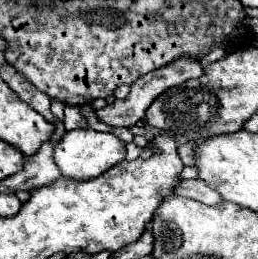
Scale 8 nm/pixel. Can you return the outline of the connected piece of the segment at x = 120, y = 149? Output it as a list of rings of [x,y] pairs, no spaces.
[[[90,127],[66,131],[62,135],[60,143],[56,143],[56,147],[54,147],[54,163],[60,169],[60,175],[76,179],[76,181],[88,181],[88,179],[102,175],[104,171],[108,171],[110,167],[120,163],[124,159],[124,155],[126,155],[124,143],[118,137],[114,137],[112,133],[98,133]]]

